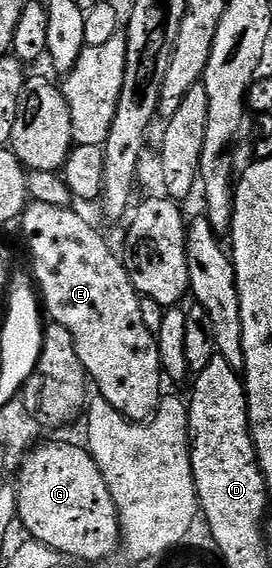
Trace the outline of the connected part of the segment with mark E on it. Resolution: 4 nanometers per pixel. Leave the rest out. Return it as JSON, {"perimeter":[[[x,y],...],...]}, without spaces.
{"perimeter":[[[35,202],[27,203],[25,212],[20,217],[20,225],[22,224],[22,236],[26,240],[30,240],[30,256],[34,259],[34,270],[32,269],[33,279],[36,281],[37,291],[40,293],[41,303],[44,305],[44,312],[53,323],[64,326],[64,330],[68,330],[68,334],[72,334],[72,342],[76,354],[80,358],[80,362],[84,366],[87,377],[96,387],[97,395],[102,396],[120,412],[130,420],[147,421],[157,411],[158,404],[161,403],[164,395],[161,390],[161,378],[164,373],[162,363],[160,362],[160,354],[158,353],[158,337],[146,325],[146,316],[142,313],[143,301],[140,299],[138,291],[132,286],[132,282],[128,278],[128,270],[122,263],[121,255],[110,249],[110,244],[101,236],[99,229],[84,222],[80,218],[80,214],[73,207],[64,207],[44,205]]]}

